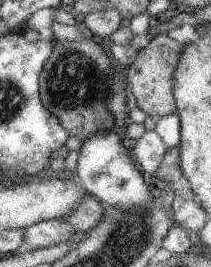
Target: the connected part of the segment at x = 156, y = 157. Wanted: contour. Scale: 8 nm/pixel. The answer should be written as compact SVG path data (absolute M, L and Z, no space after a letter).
M152 130L147 131L139 141L135 141L131 153L135 155L136 164L141 168L143 174L155 175L169 149L163 142L161 135L156 130Z

